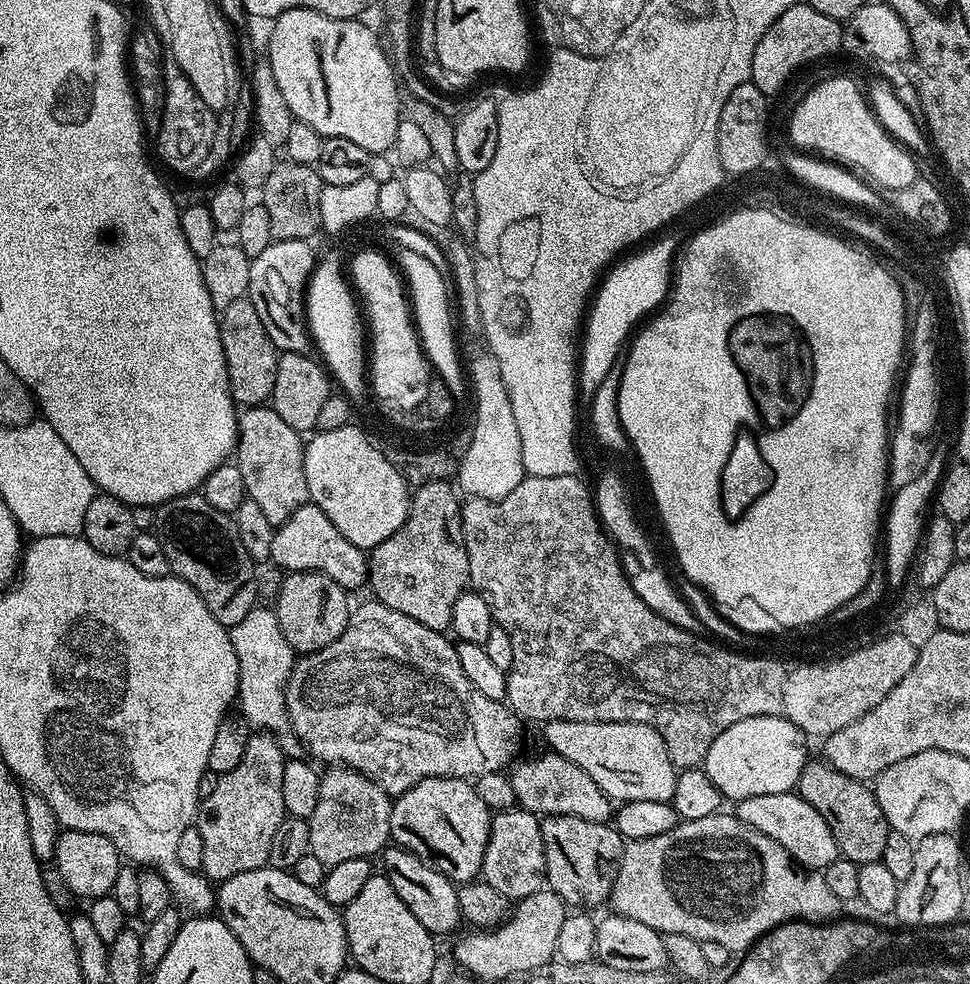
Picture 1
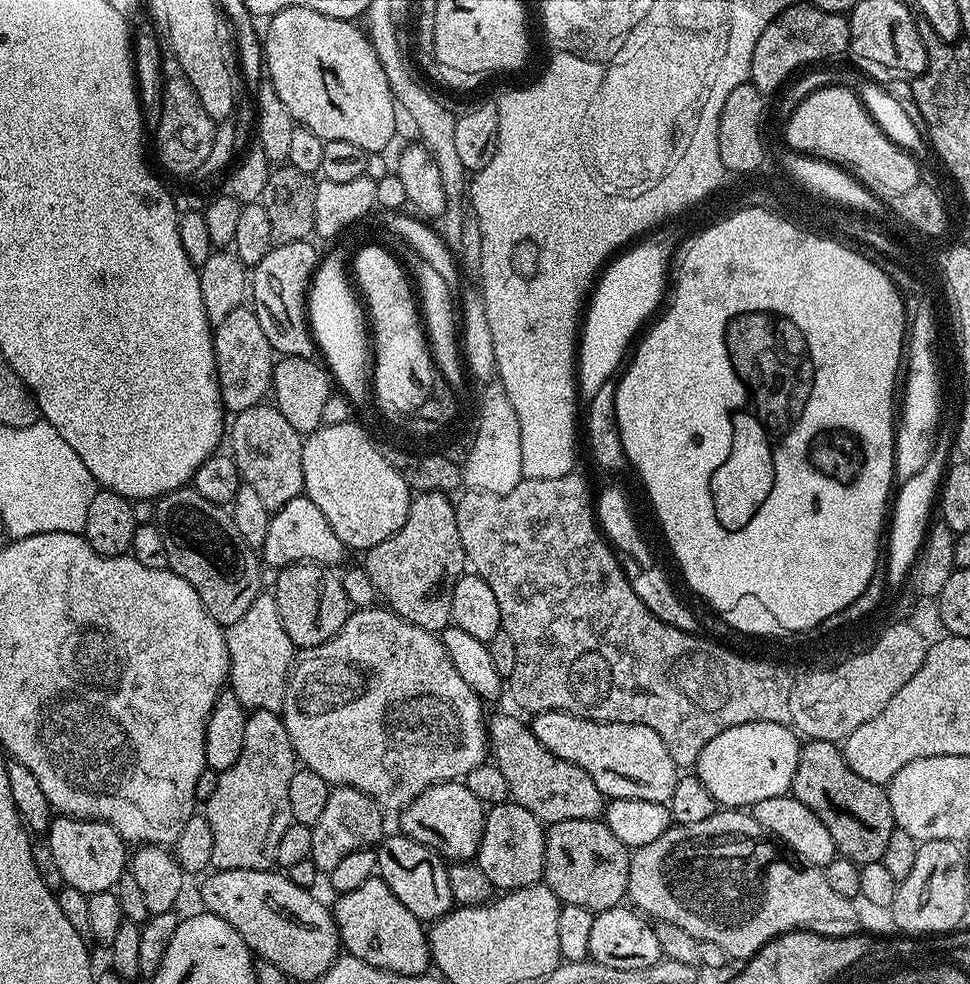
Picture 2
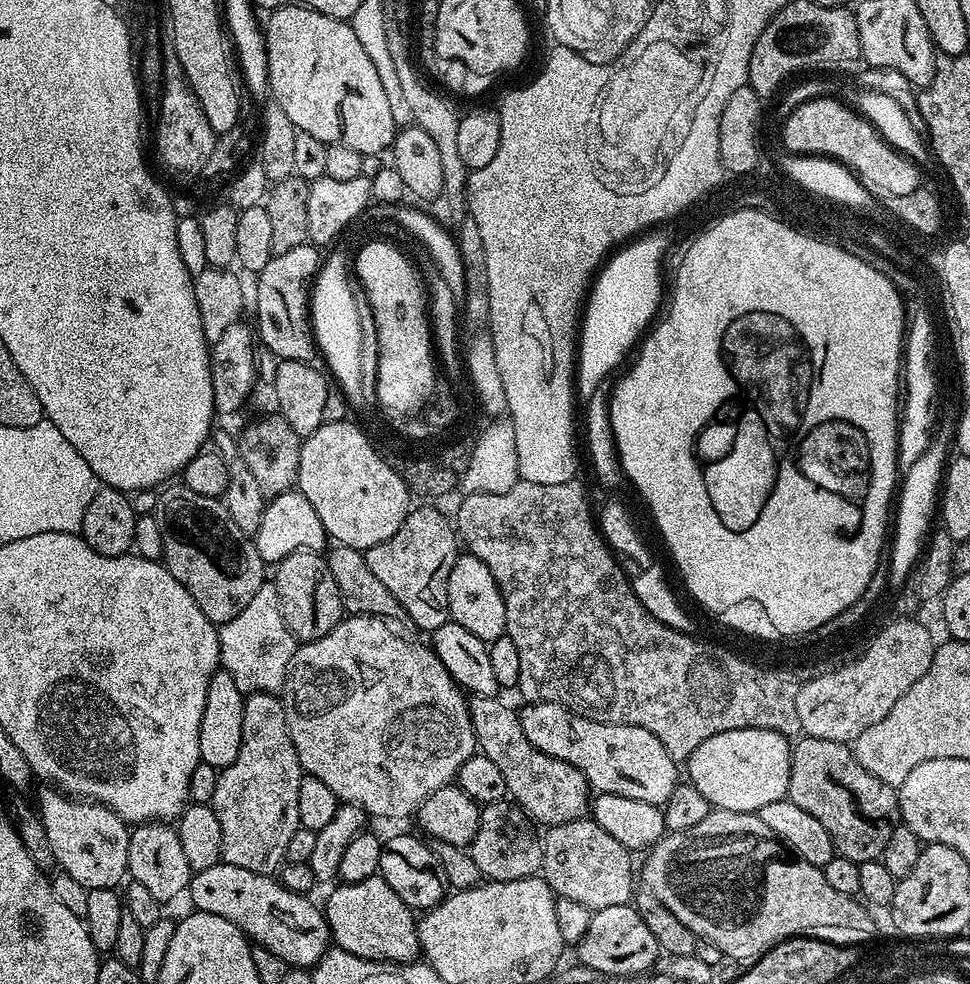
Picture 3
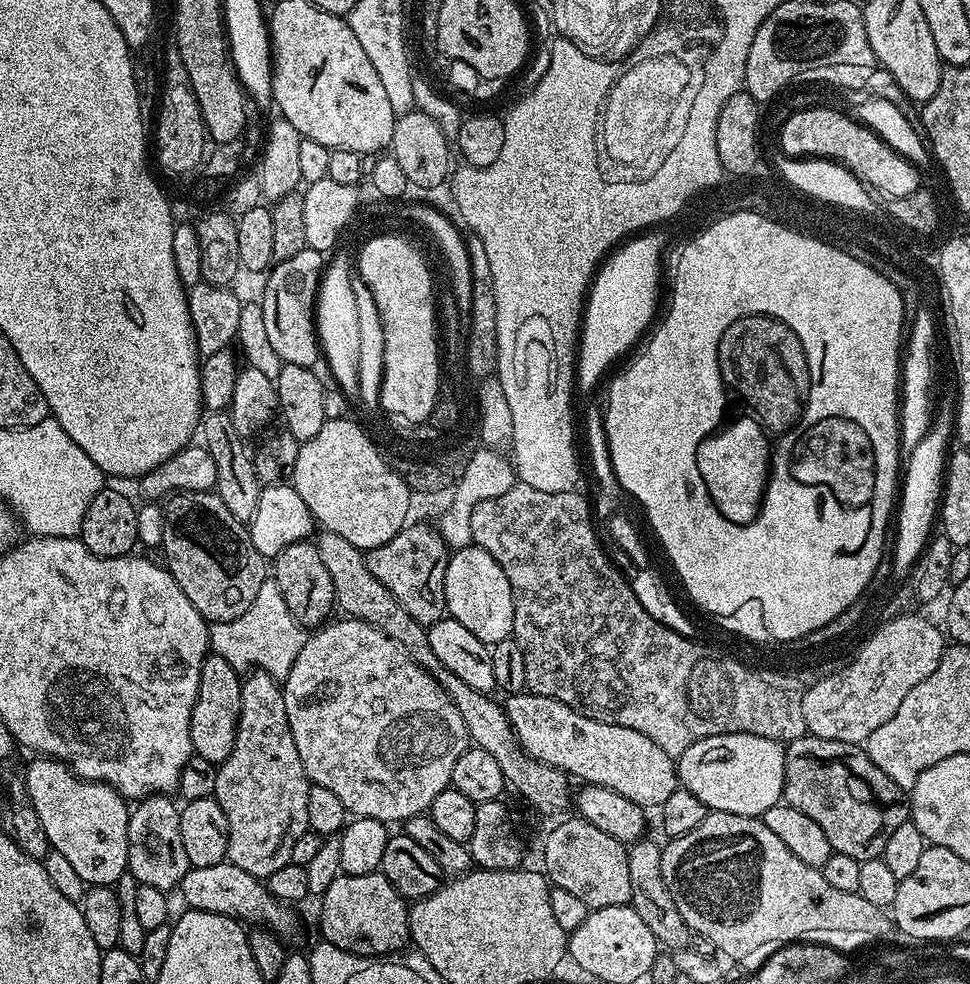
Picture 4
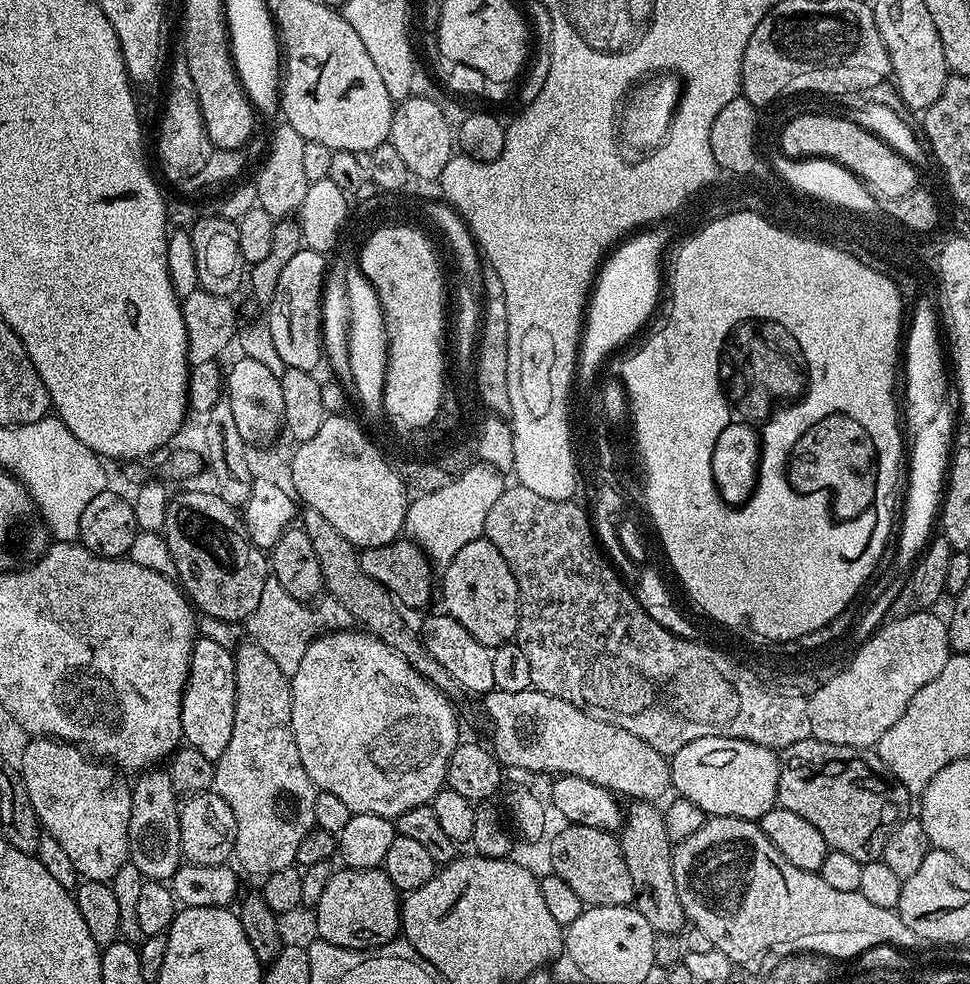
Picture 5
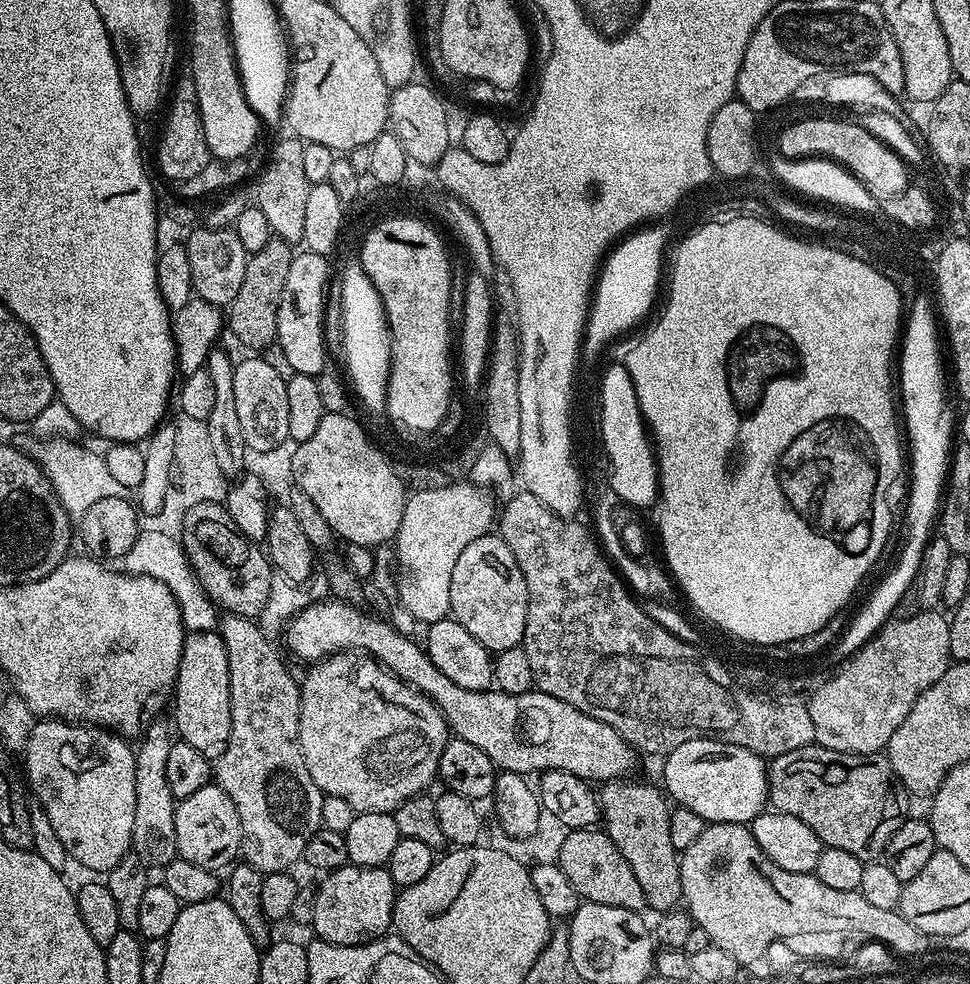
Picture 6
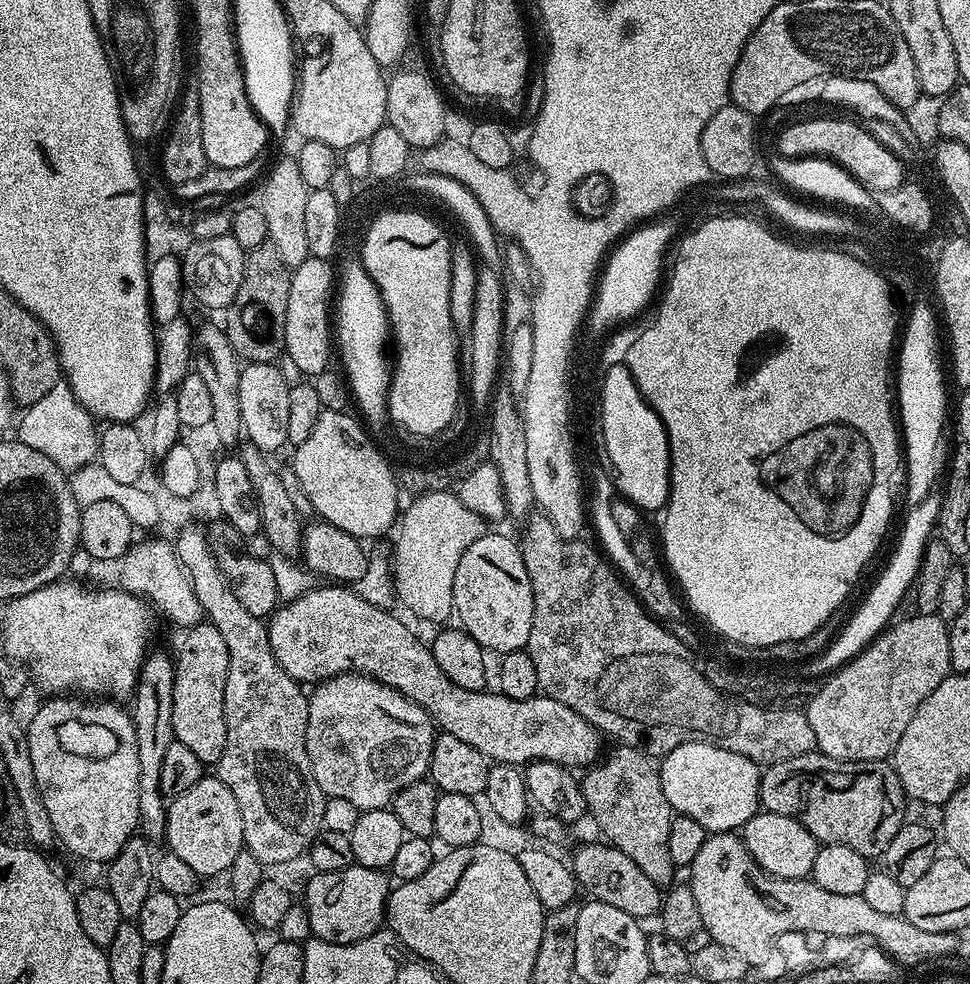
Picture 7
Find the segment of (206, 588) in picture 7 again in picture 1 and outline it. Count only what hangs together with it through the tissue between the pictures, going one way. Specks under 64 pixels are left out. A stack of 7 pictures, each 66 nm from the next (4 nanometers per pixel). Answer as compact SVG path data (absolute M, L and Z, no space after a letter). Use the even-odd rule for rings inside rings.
M257 731L249 735L242 762L221 774L210 798L200 801L194 827L202 834L202 872L209 881L229 880L234 874L267 865L274 830L278 830L286 815L282 802L285 759L279 739L266 731Z

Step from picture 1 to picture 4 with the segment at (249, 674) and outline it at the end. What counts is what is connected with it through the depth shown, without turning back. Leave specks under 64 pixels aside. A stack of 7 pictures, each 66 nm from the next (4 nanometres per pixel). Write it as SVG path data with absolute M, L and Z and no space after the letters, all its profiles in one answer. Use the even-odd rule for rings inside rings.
M273 578L264 580L261 589L258 590L257 597L251 603L249 610L246 613L239 615L238 618L232 619L229 623L211 623L208 627L208 643L209 649L222 658L226 658L226 662L230 662L239 672L249 670L257 670L270 675L277 680L283 680L288 676L290 667L294 664L298 653L302 650L302 646L308 637L307 629L299 624L297 619L291 614L286 600L280 592L277 582Z

